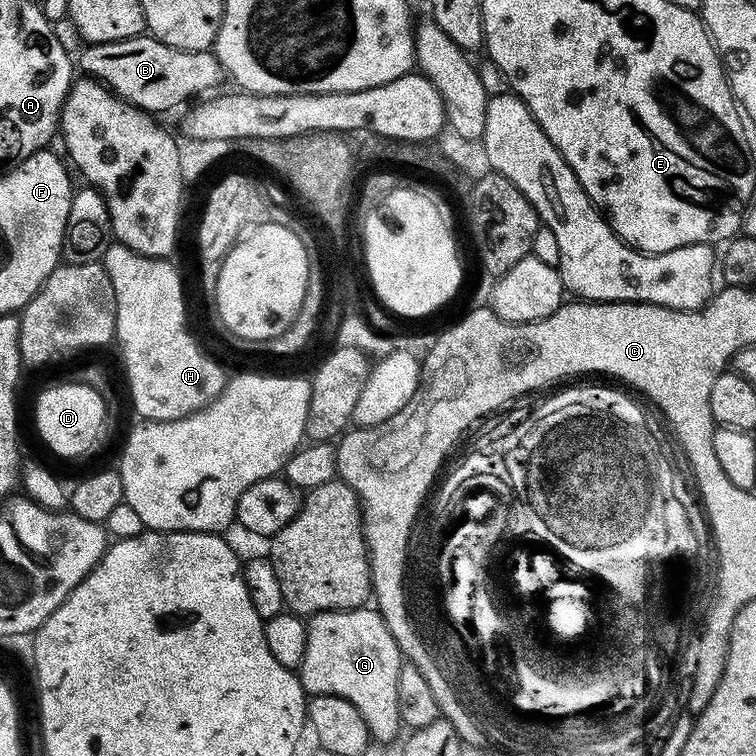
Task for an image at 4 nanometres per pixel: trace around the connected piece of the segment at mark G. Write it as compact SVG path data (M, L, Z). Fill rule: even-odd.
M375 607L349 608L318 612L307 621L306 658L302 658L302 666L298 669L300 685L305 693L312 696L337 696L350 702L362 714L371 739L376 742L395 741L396 735L402 732L400 722L400 699L398 698L398 682L402 657L398 642L394 642L394 634L386 626Z

